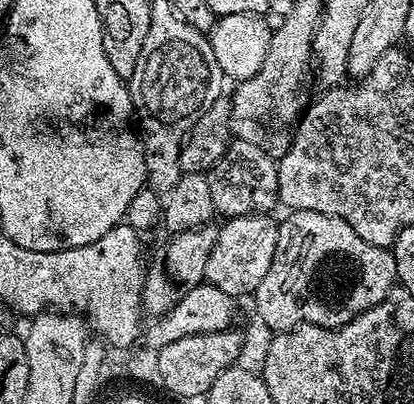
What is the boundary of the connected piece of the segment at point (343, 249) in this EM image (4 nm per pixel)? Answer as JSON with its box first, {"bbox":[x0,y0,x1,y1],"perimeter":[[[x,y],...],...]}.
{"bbox":[252,210,398,333],"perimeter":[[[290,210],[285,215],[286,217],[281,217],[278,226],[278,241],[276,242],[276,254],[272,266],[268,266],[268,274],[264,274],[264,282],[260,282],[260,286],[252,294],[252,301],[254,300],[255,306],[258,307],[256,316],[263,319],[273,333],[286,332],[290,328],[299,328],[302,324],[339,328],[352,322],[352,318],[356,318],[364,310],[372,310],[372,306],[380,303],[396,286],[398,275],[396,274],[393,251],[390,248],[372,246],[372,242],[364,242],[364,238],[360,238],[360,234],[356,234],[356,230],[352,230],[352,226],[348,226],[348,222],[344,222],[344,218],[332,214],[320,214],[316,210],[300,210],[299,212]]]}

